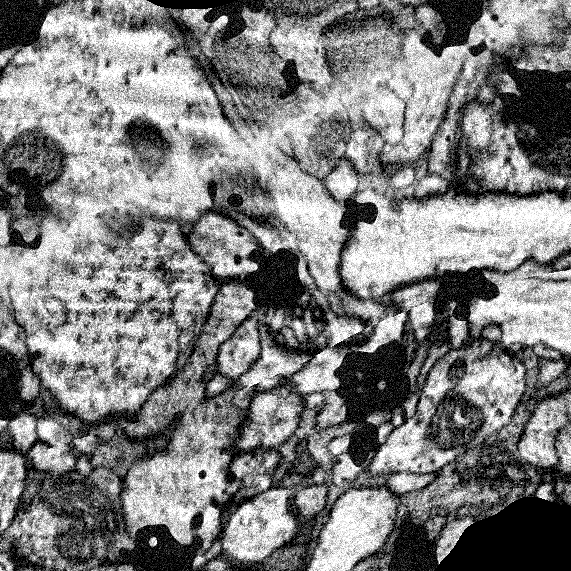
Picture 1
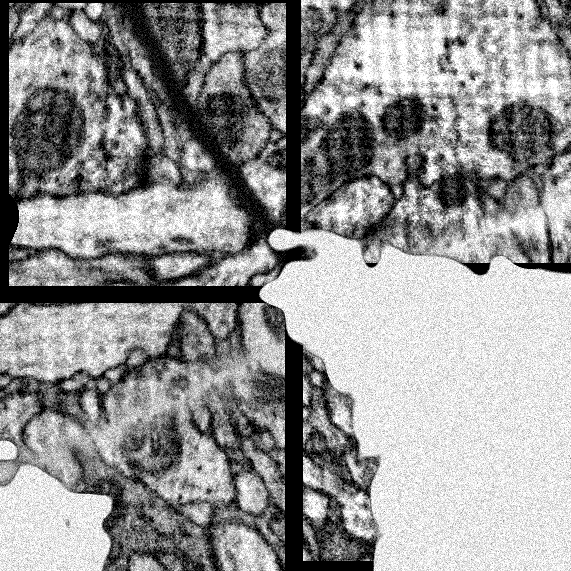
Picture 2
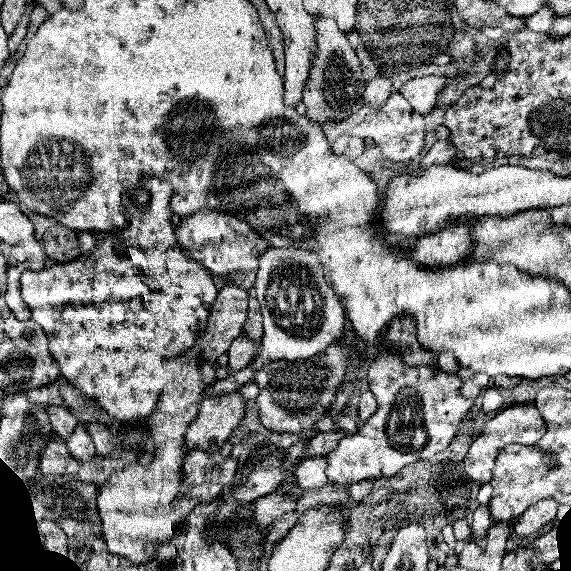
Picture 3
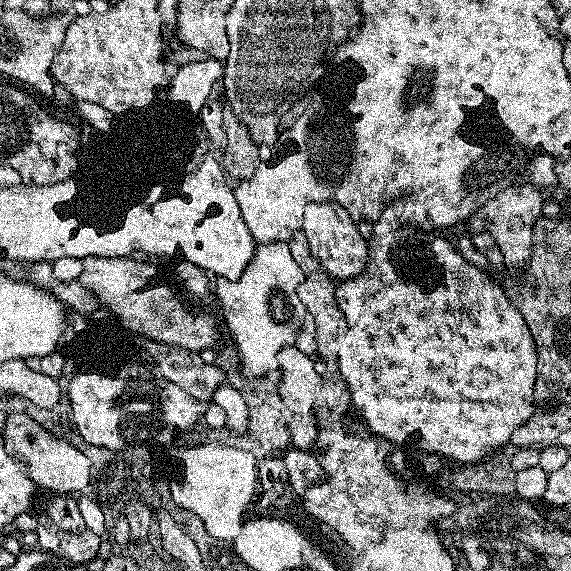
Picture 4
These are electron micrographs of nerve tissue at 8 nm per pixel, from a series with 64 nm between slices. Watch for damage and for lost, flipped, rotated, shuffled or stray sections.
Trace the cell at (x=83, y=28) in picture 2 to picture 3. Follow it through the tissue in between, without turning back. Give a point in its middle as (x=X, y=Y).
(x=563, y=27)

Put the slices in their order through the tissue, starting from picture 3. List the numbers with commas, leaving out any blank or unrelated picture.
3, 2, 1, 4

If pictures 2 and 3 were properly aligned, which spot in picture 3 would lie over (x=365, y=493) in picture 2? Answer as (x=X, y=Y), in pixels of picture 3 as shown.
(x=222, y=494)

